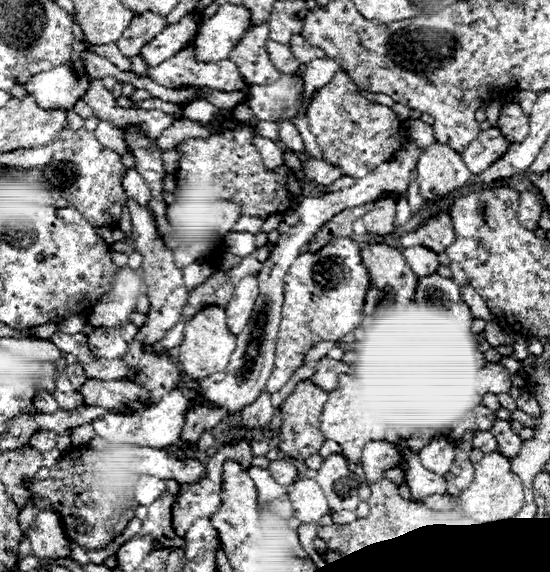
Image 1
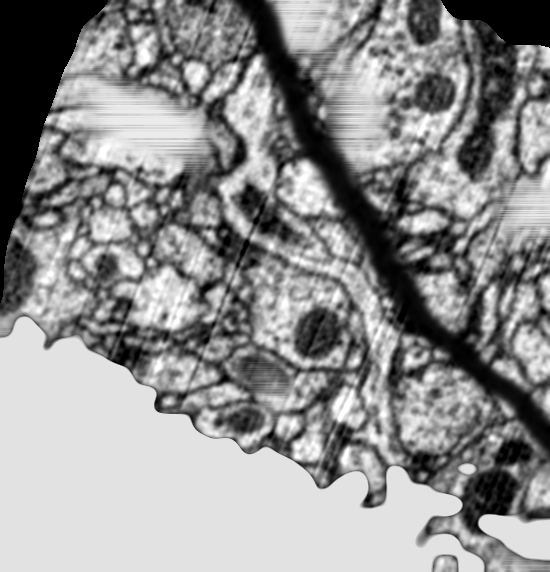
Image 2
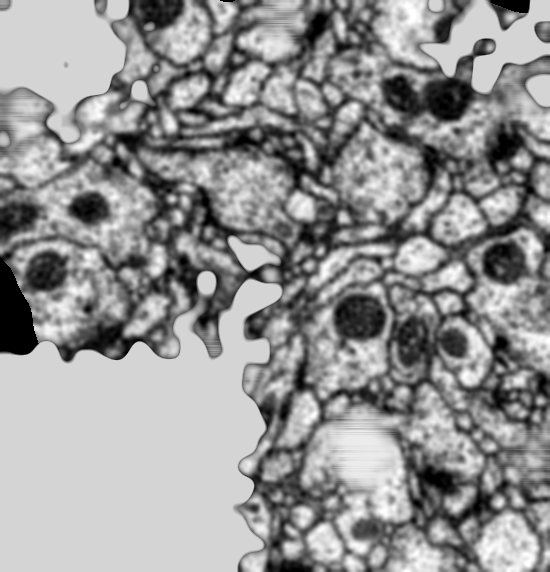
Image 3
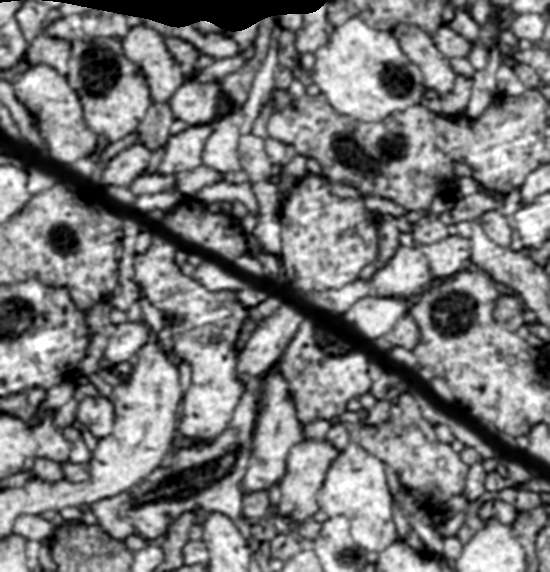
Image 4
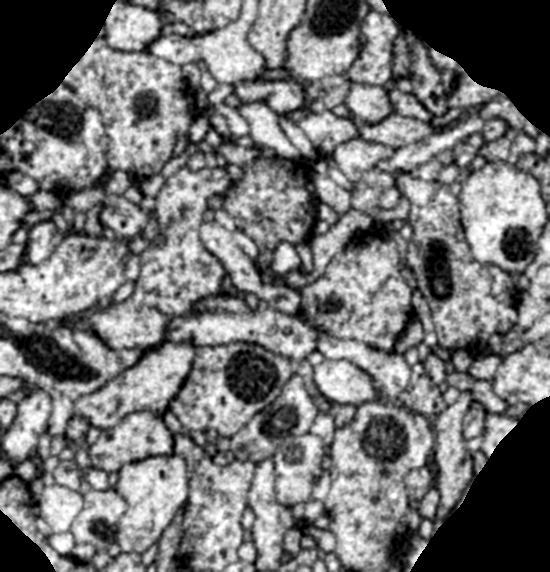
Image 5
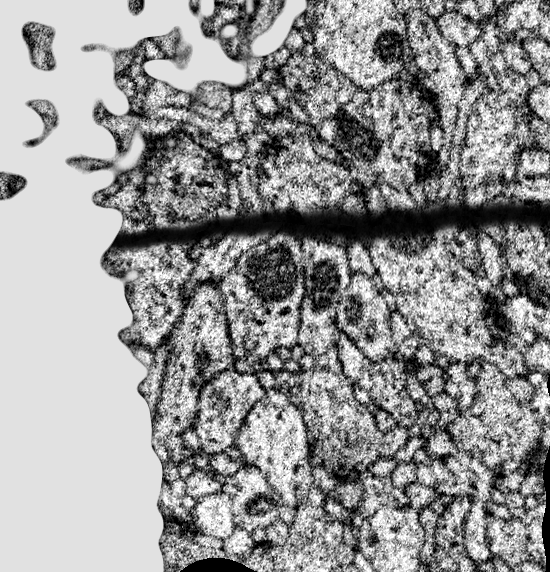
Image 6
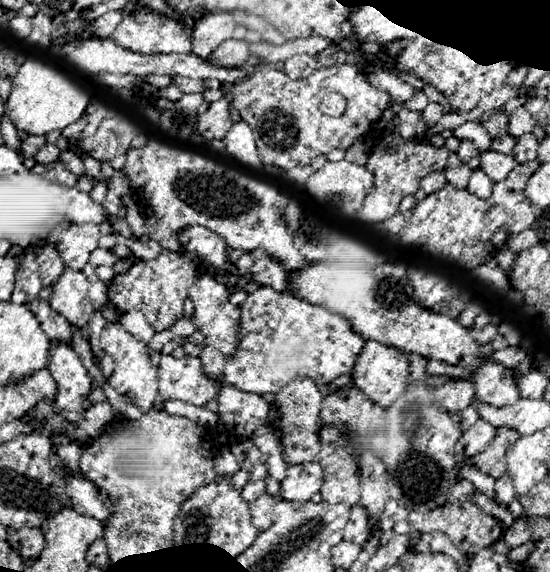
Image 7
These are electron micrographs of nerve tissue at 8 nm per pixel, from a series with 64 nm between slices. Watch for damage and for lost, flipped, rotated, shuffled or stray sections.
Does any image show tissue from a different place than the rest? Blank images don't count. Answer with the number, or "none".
none

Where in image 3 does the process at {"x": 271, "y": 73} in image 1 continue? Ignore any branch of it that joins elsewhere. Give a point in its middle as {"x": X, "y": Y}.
{"x": 278, "y": 94}

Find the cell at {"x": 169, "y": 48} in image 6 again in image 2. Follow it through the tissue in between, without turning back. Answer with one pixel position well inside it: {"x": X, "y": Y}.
{"x": 547, "y": 404}

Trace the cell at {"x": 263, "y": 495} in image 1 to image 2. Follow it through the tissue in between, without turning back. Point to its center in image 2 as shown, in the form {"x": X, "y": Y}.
{"x": 137, "y": 192}

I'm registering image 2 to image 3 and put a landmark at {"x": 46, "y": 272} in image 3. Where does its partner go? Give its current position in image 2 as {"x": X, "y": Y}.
{"x": 430, "y": 92}

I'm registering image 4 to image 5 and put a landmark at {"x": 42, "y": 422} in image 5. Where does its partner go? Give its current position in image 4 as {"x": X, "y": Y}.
{"x": 229, "y": 533}

